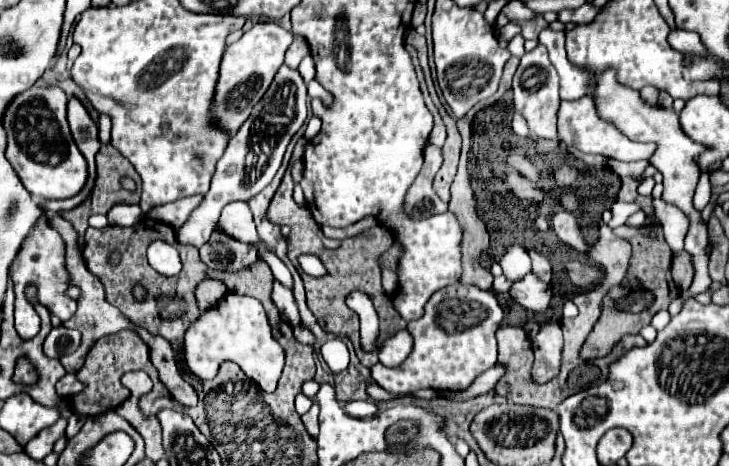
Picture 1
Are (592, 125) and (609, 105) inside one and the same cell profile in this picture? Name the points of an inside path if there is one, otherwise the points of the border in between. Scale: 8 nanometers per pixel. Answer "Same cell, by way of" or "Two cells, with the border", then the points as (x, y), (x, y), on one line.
Two cells, with the border (560, 100), (574, 101), (591, 96), (595, 102), (597, 113), (603, 121), (612, 123), (614, 128), (617, 128), (631, 141), (648, 144)

